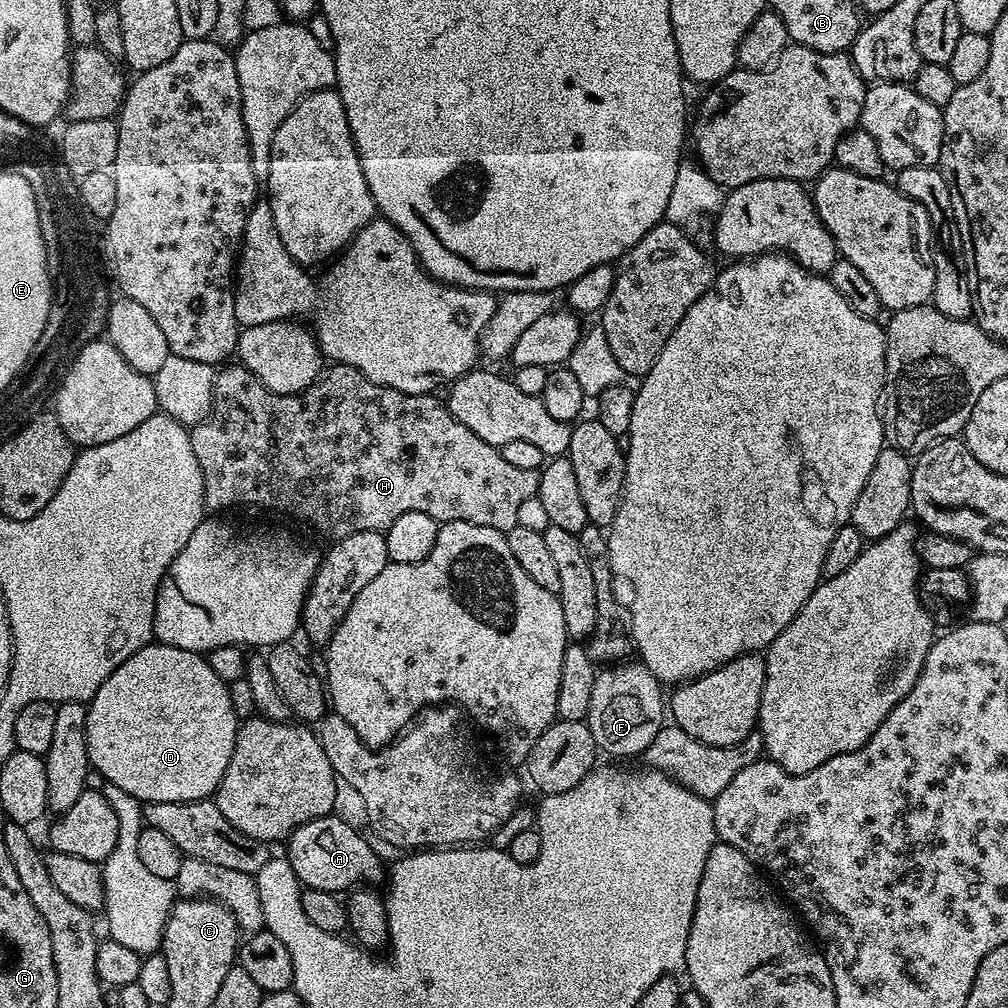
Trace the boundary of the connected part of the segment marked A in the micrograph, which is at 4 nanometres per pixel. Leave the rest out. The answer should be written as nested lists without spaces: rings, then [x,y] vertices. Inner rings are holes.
[[[323,816],[306,822],[292,831],[286,841],[287,867],[292,869],[297,881],[304,888],[326,890],[337,894],[347,893],[357,886],[376,886],[385,879],[385,861],[374,852],[369,837],[342,822],[338,817]]]

